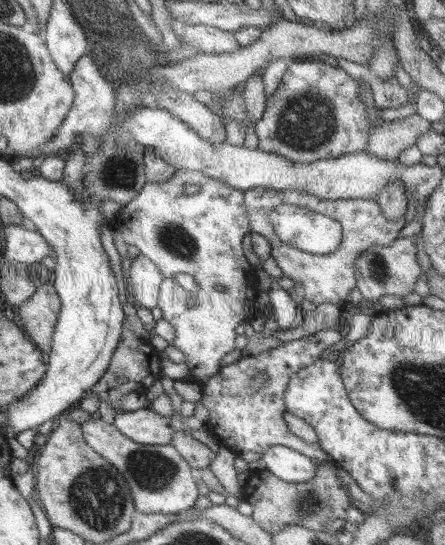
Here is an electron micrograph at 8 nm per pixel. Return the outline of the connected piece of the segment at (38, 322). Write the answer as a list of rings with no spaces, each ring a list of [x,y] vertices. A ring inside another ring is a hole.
[[[49,271],[49,280],[42,280],[30,299],[18,305],[16,313],[23,331],[45,355],[50,354],[52,350],[52,332],[58,322],[58,312],[61,308],[51,274]]]

